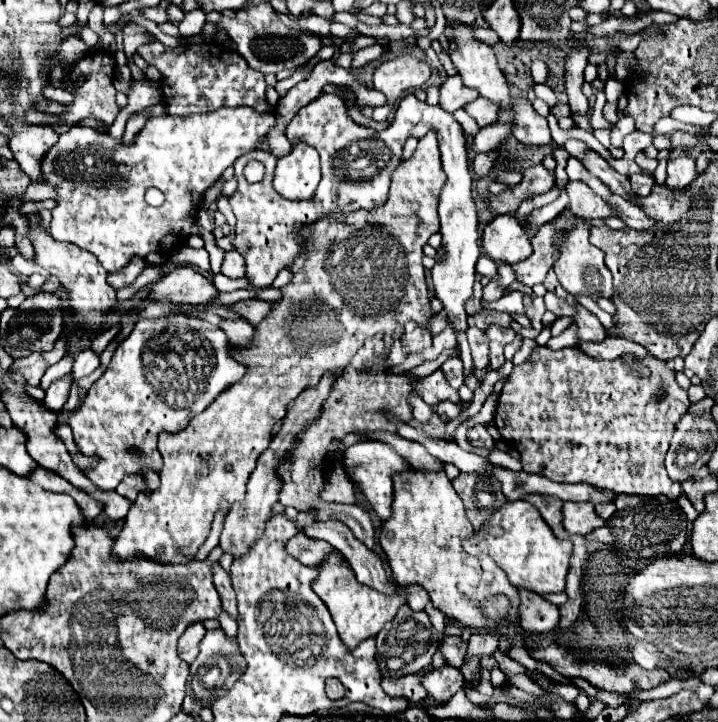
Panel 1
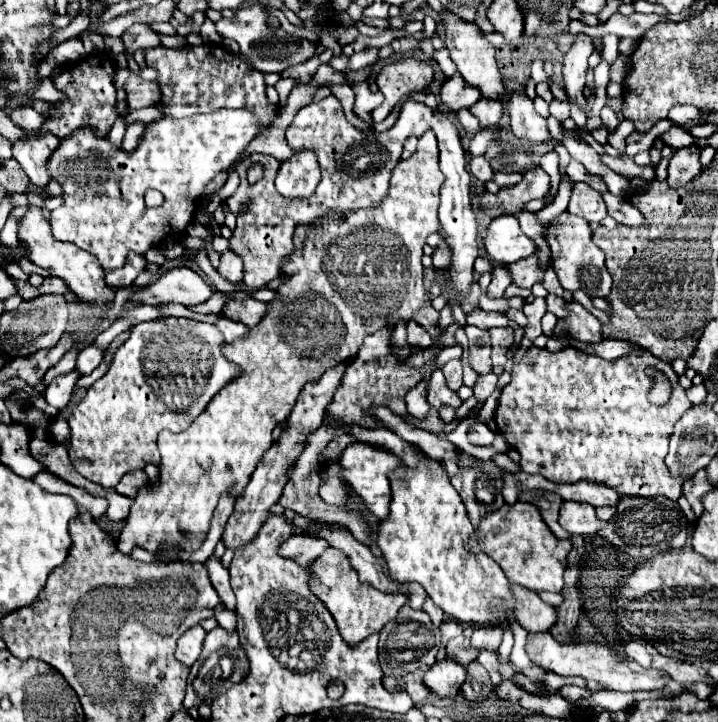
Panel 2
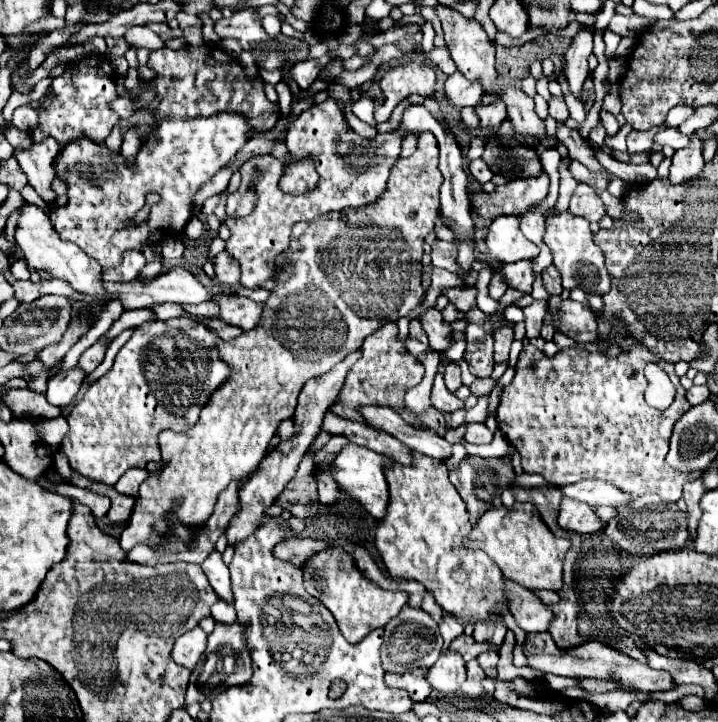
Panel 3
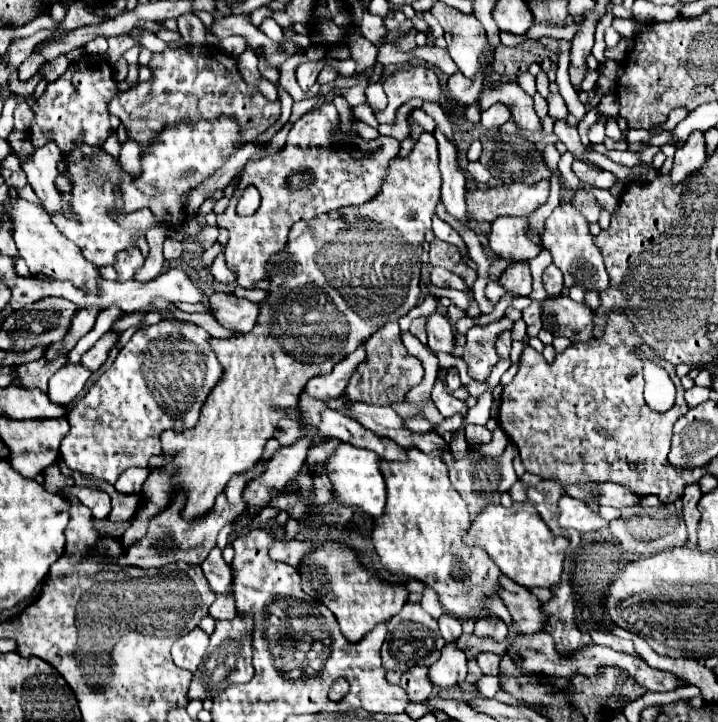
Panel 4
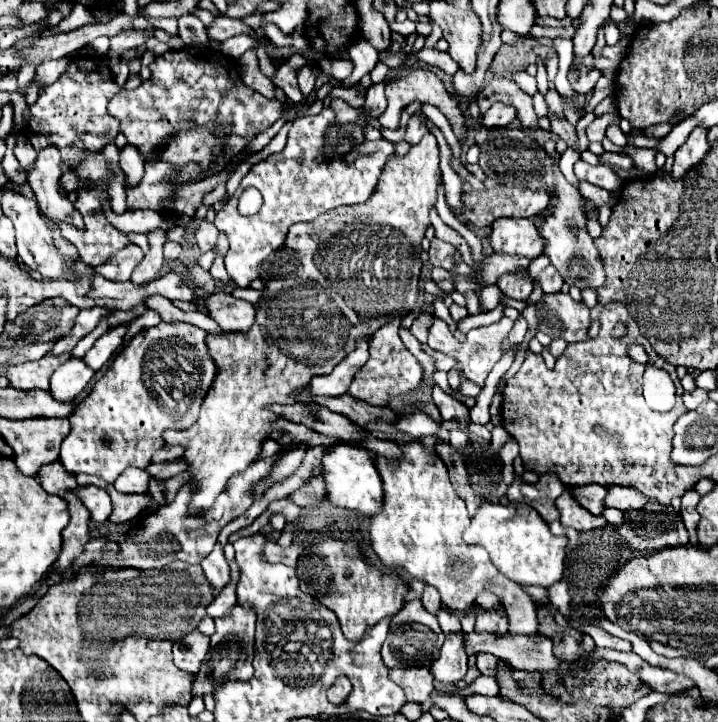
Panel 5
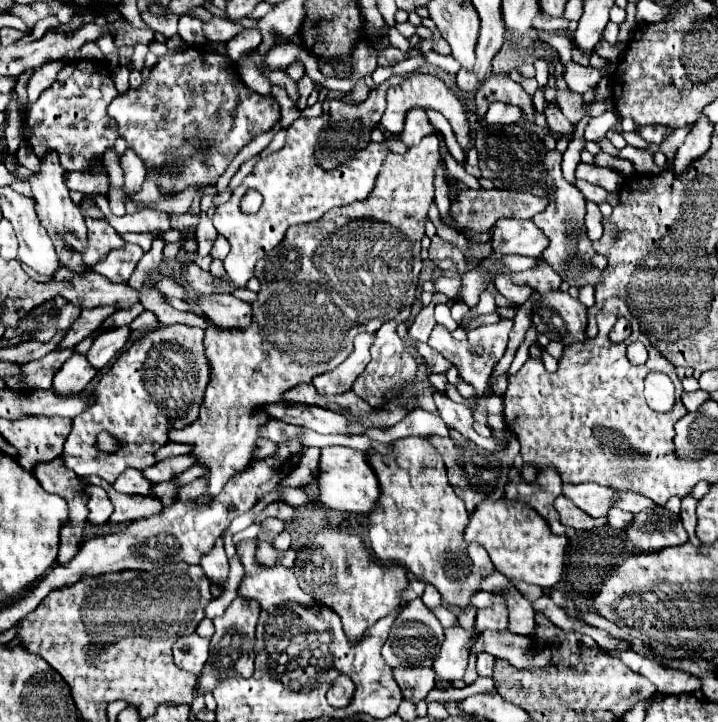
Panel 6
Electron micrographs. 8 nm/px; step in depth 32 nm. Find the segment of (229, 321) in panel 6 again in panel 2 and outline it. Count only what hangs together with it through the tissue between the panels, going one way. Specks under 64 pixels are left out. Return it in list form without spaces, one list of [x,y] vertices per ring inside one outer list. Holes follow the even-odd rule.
[[[244,298],[244,300],[228,300],[222,306],[222,316],[232,320],[232,322],[242,322],[248,328],[254,328],[266,312],[266,304],[258,302],[254,298]]]

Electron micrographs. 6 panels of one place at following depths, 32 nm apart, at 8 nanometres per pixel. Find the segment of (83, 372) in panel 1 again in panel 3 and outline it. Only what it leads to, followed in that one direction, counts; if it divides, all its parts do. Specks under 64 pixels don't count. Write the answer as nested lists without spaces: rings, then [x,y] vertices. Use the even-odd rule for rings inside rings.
[[[98,340],[92,348],[88,348],[82,356],[80,356],[80,362],[78,362],[78,366],[80,368],[84,368],[84,372],[92,372],[92,370],[96,370],[96,366],[104,360],[104,356],[106,356],[106,350],[108,350],[108,340]]]

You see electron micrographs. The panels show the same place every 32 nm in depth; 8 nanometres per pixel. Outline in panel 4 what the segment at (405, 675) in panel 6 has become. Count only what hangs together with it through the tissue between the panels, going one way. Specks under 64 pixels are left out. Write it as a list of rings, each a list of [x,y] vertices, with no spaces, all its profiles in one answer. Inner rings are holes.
[[[414,666],[408,670],[390,670],[388,680],[406,690],[410,702],[426,702],[432,694],[432,682],[426,666]]]

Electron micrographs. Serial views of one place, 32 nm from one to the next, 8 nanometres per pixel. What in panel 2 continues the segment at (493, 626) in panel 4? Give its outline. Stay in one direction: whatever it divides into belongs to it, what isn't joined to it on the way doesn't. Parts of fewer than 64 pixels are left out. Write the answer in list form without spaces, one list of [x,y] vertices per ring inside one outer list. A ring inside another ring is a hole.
[[[476,626],[472,634],[472,646],[486,648],[486,650],[498,650],[502,642],[504,628],[502,626]]]

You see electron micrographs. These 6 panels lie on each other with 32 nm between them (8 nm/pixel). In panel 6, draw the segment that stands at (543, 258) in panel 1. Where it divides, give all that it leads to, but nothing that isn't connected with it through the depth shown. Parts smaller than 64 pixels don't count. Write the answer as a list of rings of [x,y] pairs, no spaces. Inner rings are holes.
[[[496,276],[494,278],[494,286],[510,302],[510,306],[522,306],[530,298],[530,294],[532,294],[530,288],[514,286],[506,276]]]

